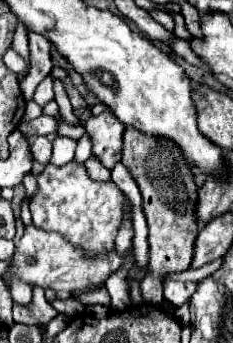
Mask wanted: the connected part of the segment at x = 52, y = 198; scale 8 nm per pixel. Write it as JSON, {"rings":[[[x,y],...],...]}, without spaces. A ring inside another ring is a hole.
{"rings":[[[71,160],[65,166],[55,166],[55,164],[47,164],[45,170],[41,174],[37,174],[37,192],[31,198],[31,218],[33,224],[41,230],[47,232],[57,232],[61,236],[65,236],[73,246],[83,250],[83,258],[93,262],[103,254],[109,254],[115,250],[115,236],[121,228],[121,222],[125,216],[131,218],[133,214],[133,206],[129,202],[129,198],[117,188],[115,182],[95,182],[89,178],[85,164],[77,164],[75,160]]]}

